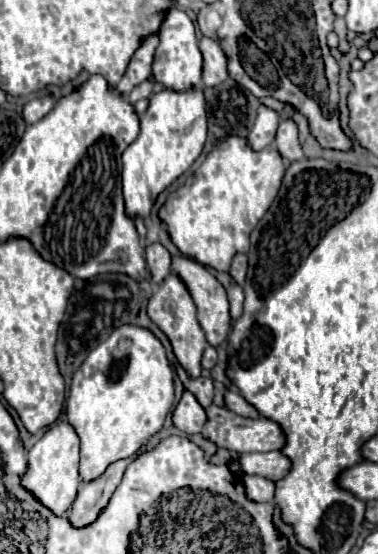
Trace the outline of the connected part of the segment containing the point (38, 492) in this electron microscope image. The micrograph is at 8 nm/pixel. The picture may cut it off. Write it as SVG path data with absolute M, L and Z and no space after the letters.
M58 422L44 432L44 436L32 446L28 452L28 470L20 480L22 488L26 488L42 506L46 506L52 514L62 516L72 506L80 476L78 476L78 436L74 428L66 422Z

